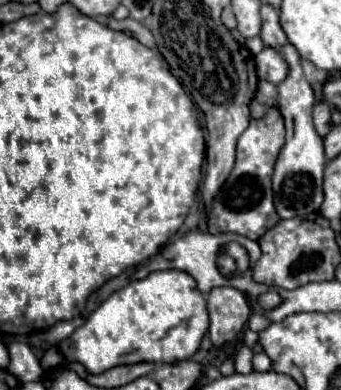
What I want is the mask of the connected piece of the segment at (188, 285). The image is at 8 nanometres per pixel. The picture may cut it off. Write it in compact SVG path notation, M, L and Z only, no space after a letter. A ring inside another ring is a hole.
M156 270L150 272L142 280L132 280L124 288L116 290L108 296L90 316L88 320L74 330L72 338L66 338L58 344L66 362L80 362L86 366L90 374L106 372L108 368L120 364L136 364L136 362L176 362L188 360L200 348L200 340L208 330L208 310L206 300L196 288L196 280L180 270Z

